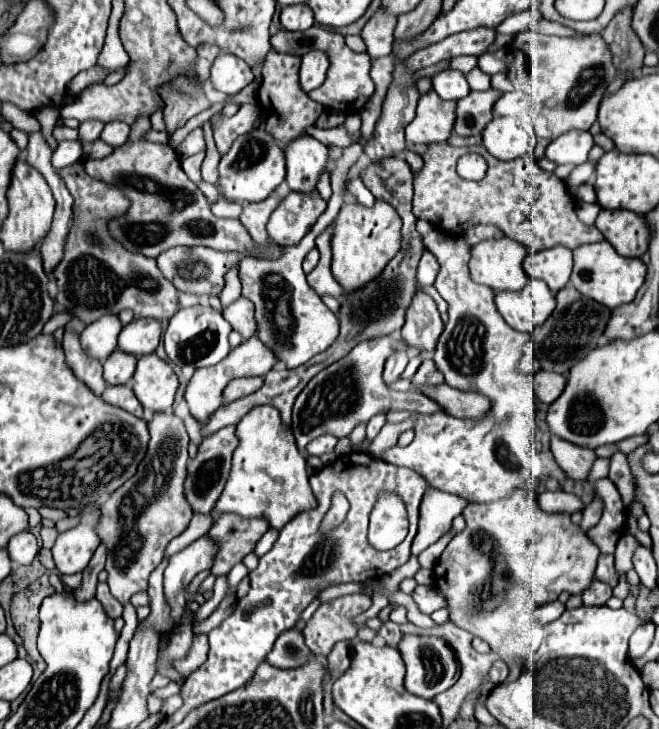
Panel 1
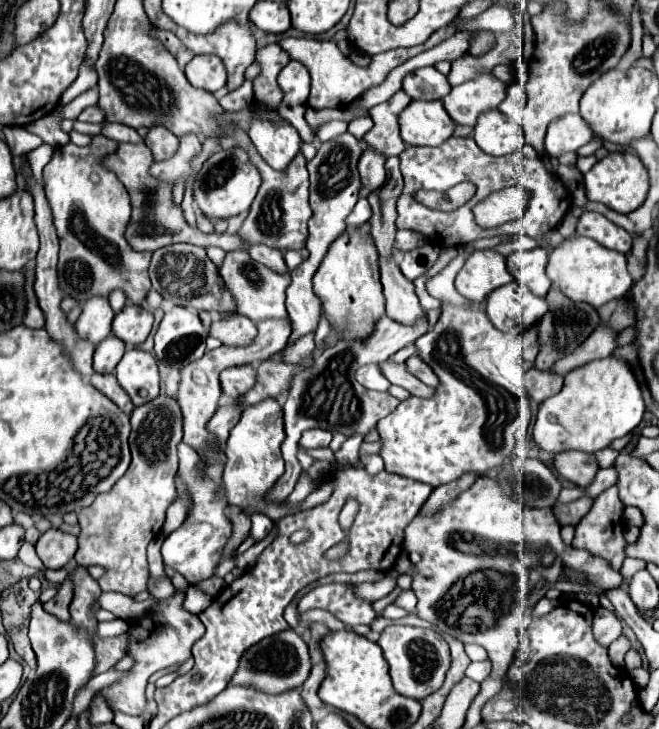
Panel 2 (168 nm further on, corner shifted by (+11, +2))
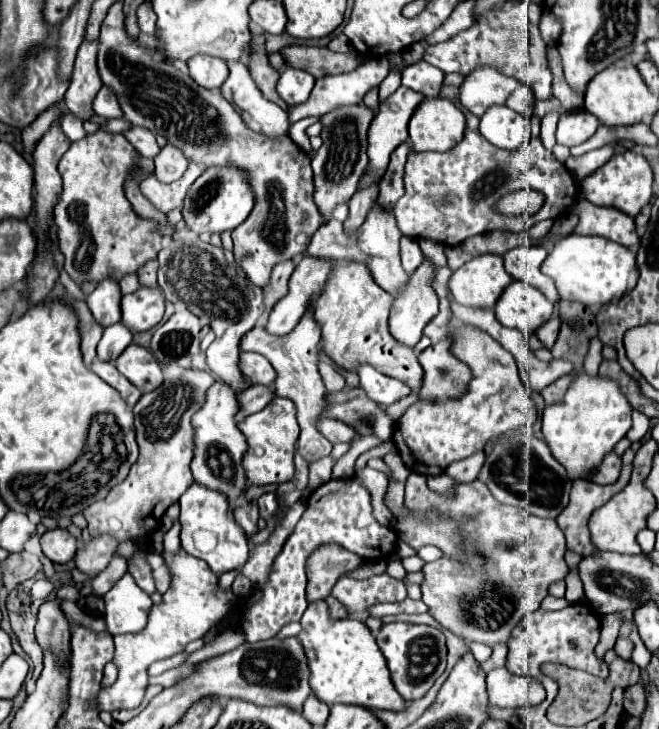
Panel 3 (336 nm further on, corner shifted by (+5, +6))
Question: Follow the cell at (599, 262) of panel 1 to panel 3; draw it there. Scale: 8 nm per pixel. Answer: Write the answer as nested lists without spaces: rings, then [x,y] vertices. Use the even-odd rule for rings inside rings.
[[[568,235],[554,243],[552,253],[548,253],[542,263],[542,273],[554,279],[560,299],[578,301],[586,307],[610,303],[614,297],[622,297],[628,289],[630,271],[636,267],[636,255],[618,245],[614,241],[606,241],[602,237],[584,237],[584,235]]]

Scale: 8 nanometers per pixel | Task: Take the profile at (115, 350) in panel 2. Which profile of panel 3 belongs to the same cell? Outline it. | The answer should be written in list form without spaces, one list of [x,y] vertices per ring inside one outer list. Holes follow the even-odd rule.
[[[122,323],[110,325],[110,329],[104,329],[104,335],[98,343],[98,359],[112,363],[130,343],[132,343],[130,329],[126,329]]]

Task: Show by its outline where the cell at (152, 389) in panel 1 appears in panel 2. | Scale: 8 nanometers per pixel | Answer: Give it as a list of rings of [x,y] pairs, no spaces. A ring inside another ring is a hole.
[[[130,349],[116,367],[120,387],[130,395],[134,407],[140,407],[160,395],[160,371],[152,353]]]

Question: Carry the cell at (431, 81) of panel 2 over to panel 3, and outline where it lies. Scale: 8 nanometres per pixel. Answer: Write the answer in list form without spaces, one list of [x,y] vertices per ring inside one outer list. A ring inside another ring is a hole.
[[[426,61],[412,63],[402,71],[402,85],[422,93],[426,99],[438,97],[438,91],[442,89],[442,79],[444,73]]]

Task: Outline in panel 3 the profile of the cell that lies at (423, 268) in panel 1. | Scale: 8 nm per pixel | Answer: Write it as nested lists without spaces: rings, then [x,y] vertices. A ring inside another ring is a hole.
[[[412,237],[400,239],[400,259],[402,259],[402,267],[406,273],[412,273],[422,263],[424,255],[422,255],[422,249],[416,239],[412,239]]]

